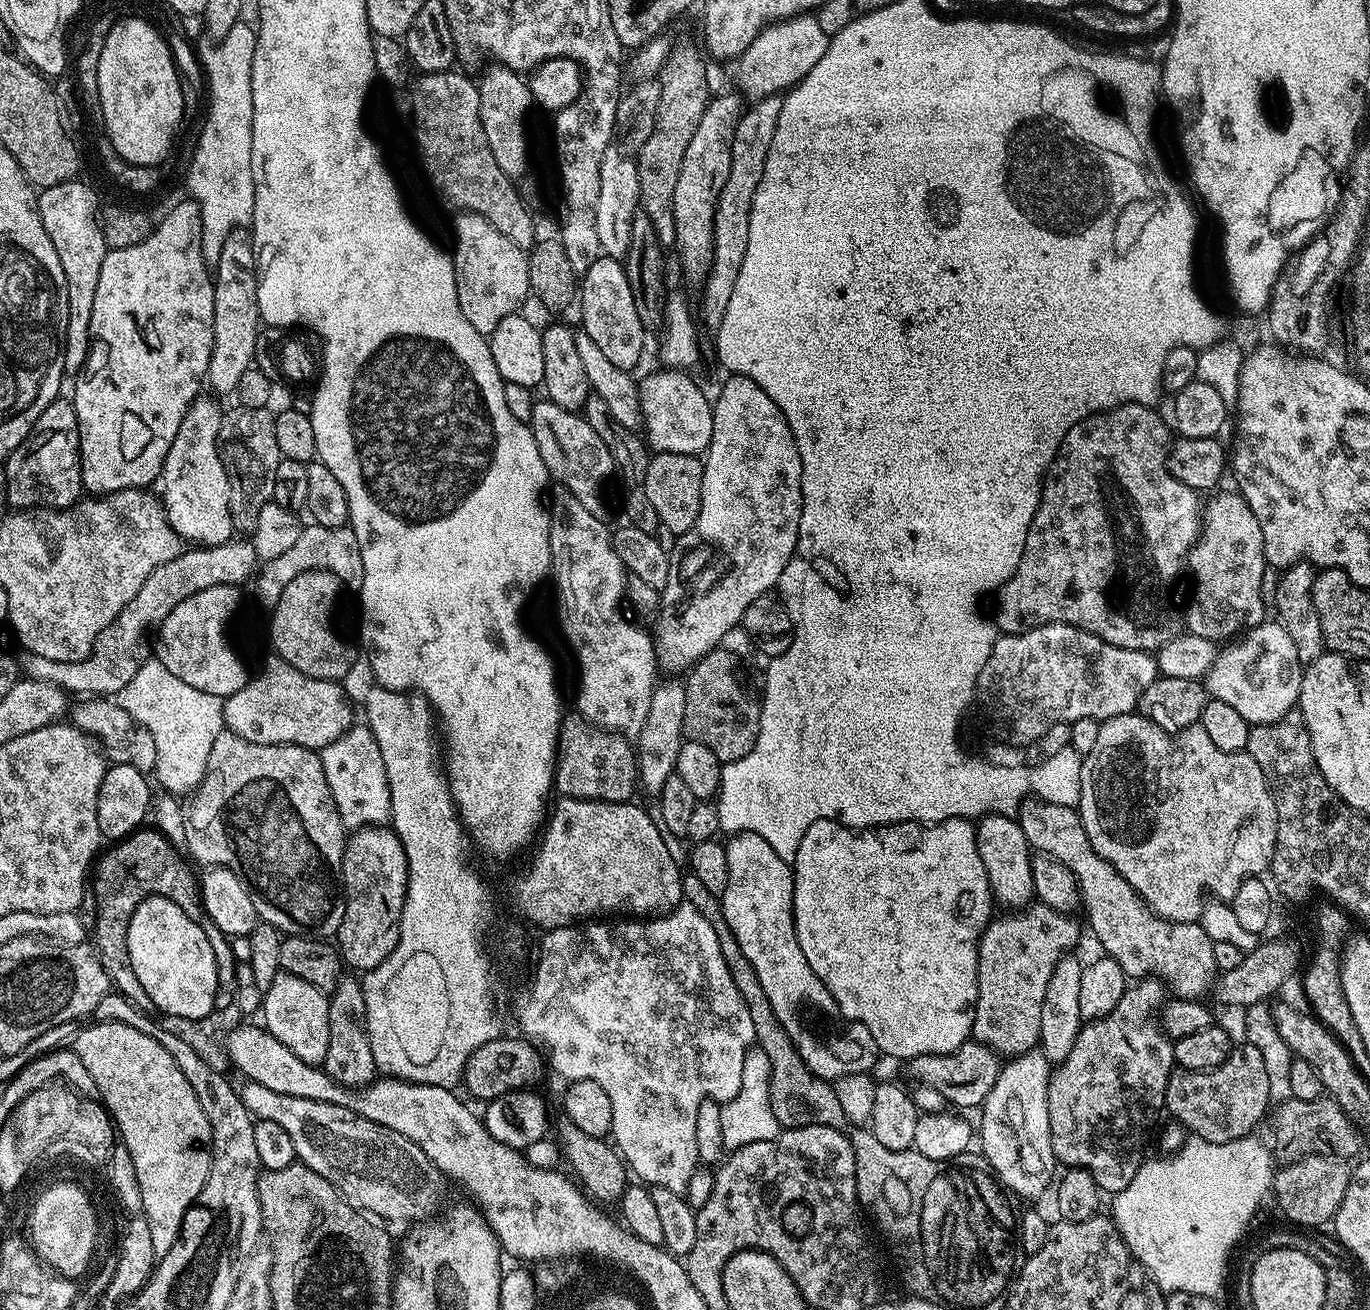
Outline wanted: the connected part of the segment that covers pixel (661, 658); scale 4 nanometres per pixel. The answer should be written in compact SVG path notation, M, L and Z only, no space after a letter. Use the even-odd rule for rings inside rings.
M732 374L727 378L729 380L721 386L720 393L714 396L714 434L708 451L702 456L700 513L691 530L677 539L680 541L676 549L671 549L668 573L662 578L664 588L659 589L660 607L654 616L654 649L657 665L663 671L665 668L668 672L683 673L717 647L723 641L720 639L743 621L746 606L779 585L786 562L790 562L796 553L804 501L800 489L802 462L798 458L798 446L776 403L763 390L748 376Z

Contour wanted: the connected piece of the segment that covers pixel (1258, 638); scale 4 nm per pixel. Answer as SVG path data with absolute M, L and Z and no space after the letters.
M1265 620L1257 628L1249 628L1235 642L1217 651L1216 660L1206 675L1206 687L1211 699L1226 702L1226 706L1234 706L1234 710L1238 710L1238 714L1246 718L1249 726L1270 725L1297 707L1301 694L1303 669L1304 666L1298 658L1290 634L1279 624L1279 621Z

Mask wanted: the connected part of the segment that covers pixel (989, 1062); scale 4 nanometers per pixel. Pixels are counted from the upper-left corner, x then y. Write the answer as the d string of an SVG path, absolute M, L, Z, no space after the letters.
M969 1042L946 1054L922 1054L911 1057L907 1064L913 1081L934 1086L934 1090L938 1090L938 1094L942 1094L949 1105L957 1104L960 1108L979 1109L998 1078L1002 1060L984 1044Z

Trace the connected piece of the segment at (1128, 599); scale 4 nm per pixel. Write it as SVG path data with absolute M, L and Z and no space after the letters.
M1123 404L1117 408L1111 408L1108 412L1095 412L1093 416L1087 416L1066 434L1056 459L1044 473L1044 483L1040 489L1040 505L1036 507L1036 513L1030 522L1022 558L1014 574L994 596L996 599L994 623L1001 633L1017 636L1020 632L1029 632L1047 624L1069 624L1119 648L1156 654L1160 648L1178 638L1185 631L1186 625L1181 605L1178 606L1172 601L1172 583L1175 582L1176 575L1180 571L1182 573L1185 571L1186 561L1200 538L1202 496L1201 493L1195 492L1190 486L1178 482L1178 478L1172 476L1172 471L1168 468L1168 454L1174 436L1170 431L1169 421L1167 419L1164 421L1155 412L1156 410L1155 407L1147 404Z

